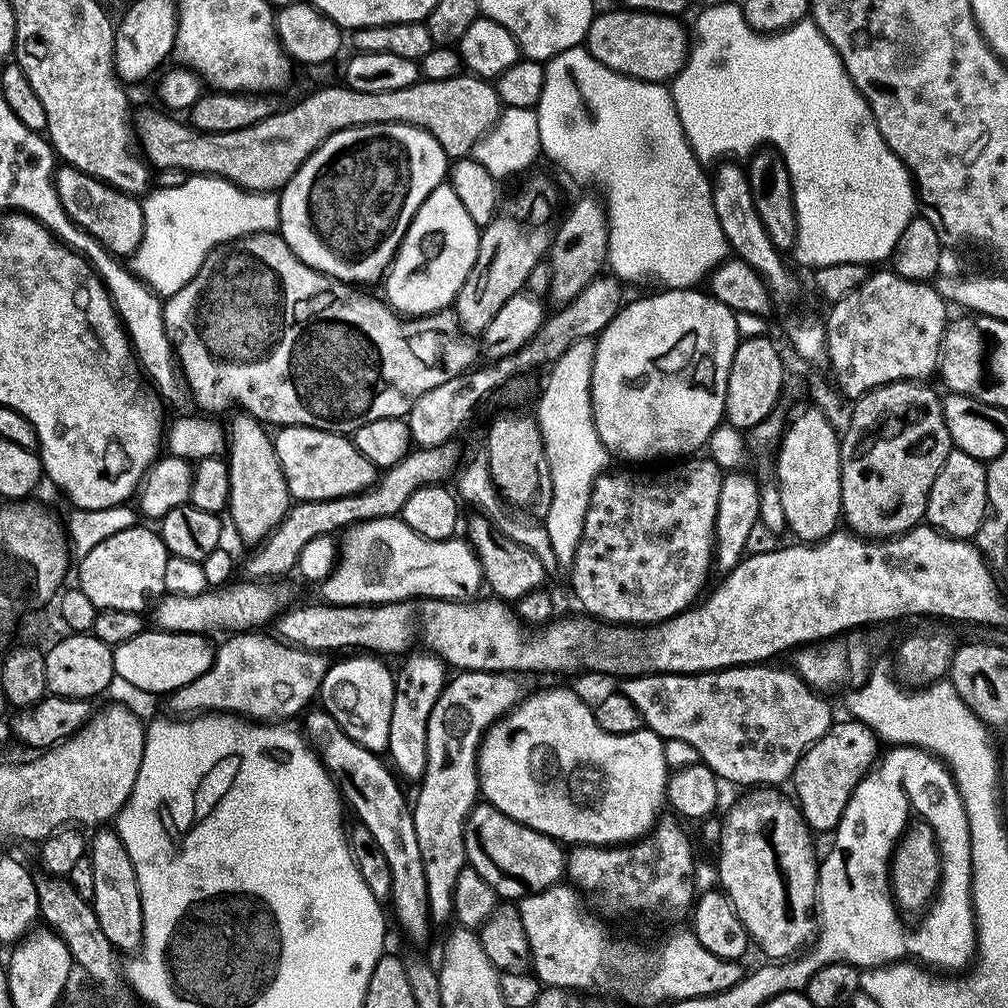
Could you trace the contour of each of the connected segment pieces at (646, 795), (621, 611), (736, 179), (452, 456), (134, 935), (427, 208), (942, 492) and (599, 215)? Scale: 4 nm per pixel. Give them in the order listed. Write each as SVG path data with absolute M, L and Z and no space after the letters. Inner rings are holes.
M552 688L549 692L537 691L528 697L523 704L508 713L499 724L495 724L486 735L480 746L480 790L483 799L492 807L506 814L511 820L533 828L554 841L568 844L586 844L588 846L614 846L644 837L654 826L662 808L665 809L668 792L668 760L666 758L666 742L647 728L640 729L628 736L606 734L602 726L598 726L595 711L576 692L568 688Z
M700 458L685 459L677 463L680 464L677 468L672 468L669 472L656 472L653 476L647 476L644 472L615 472L612 470L597 478L595 486L592 487L592 501L584 523L584 537L578 546L576 560L570 566L572 592L576 595L577 602L588 611L585 613L589 617L613 626L655 626L666 623L674 616L679 616L685 611L686 606L695 605L701 599L700 591L703 590L708 575L713 575L714 572L716 519L719 518L719 498L722 494L726 472L711 458L698 459Z
M734 162L723 163L717 176L714 176L713 200L719 225L722 226L729 249L735 254L735 257L746 261L750 267L758 270L760 275L764 277L773 301L779 305L780 303L788 304L799 296L800 282L784 264L785 257L780 250L773 246L773 240L769 237L769 232L757 212L749 175L745 169L743 172L740 167L734 164L738 165Z
M451 442L441 447L417 449L403 460L396 468L389 469L373 489L357 496L347 496L338 500L323 500L312 506L314 512L315 536L335 535L337 532L378 518L399 517L405 508L408 499L415 494L417 489L427 485L441 485L448 482L457 473L460 462L458 444Z
M112 830L97 831L96 837L90 840L90 857L94 868L94 892L91 896L90 903L96 909L96 917L102 926L102 934L110 938L110 942L116 947L117 953L132 952L136 954L144 946L144 907L142 906L142 890L136 877L136 867L130 858L130 850L126 850L124 840L121 838L119 831Z
M450 184L441 185L419 208L414 222L396 255L395 262L385 273L385 301L392 310L406 318L432 316L449 309L454 303L466 278L473 272L480 253L482 230L466 211Z
M953 451L946 458L946 466L938 474L928 499L927 523L937 532L953 540L975 541L988 517L988 469L985 461L970 458L970 454Z
M588 196L572 208L572 213L558 228L550 249L550 263L553 268L550 300L567 306L596 280L599 280L608 263L608 210L599 199Z

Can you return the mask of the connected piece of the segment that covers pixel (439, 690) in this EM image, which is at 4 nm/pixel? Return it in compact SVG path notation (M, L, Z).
M431 654L411 655L401 674L396 678L396 696L393 710L393 722L390 725L390 738L387 755L392 755L391 763L395 771L405 780L419 782L424 779L428 765L428 723L430 714L444 693L446 683L445 665Z

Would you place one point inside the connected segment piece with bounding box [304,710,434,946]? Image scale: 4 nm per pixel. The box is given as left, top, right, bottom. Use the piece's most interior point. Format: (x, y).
(369, 786)

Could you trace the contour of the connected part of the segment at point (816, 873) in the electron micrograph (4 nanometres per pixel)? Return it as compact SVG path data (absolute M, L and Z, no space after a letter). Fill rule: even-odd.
M752 790L744 796L732 808L732 813L724 820L724 833L720 836L720 862L718 861L719 883L722 885L723 891L726 893L728 901L734 906L734 910L738 914L738 918L742 918L742 922L748 931L748 939L753 945L756 944L765 952L769 961L786 960L807 949L809 945L815 941L818 935L818 889L820 886L820 864L818 856L816 860L816 848L812 845L814 833L808 827L808 823L804 820L804 813L791 799L784 800L784 796L780 790Z

